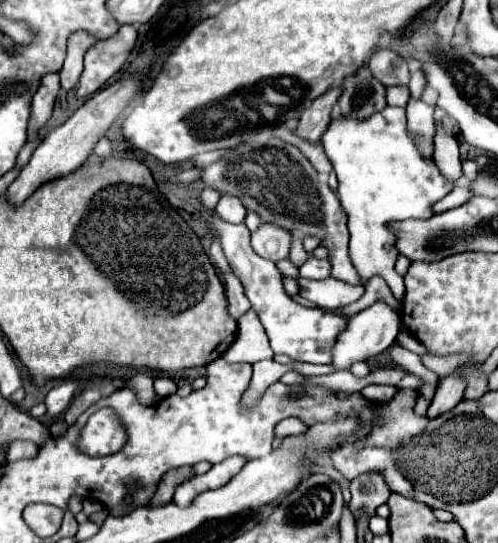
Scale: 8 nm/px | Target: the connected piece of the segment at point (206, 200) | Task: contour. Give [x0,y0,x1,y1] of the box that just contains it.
[199,187,221,211]

